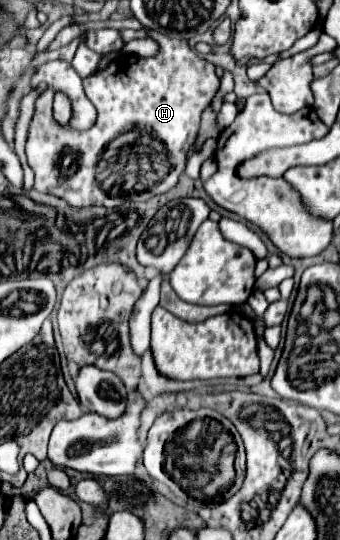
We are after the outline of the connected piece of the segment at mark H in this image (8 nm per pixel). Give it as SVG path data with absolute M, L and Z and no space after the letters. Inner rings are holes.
M151 32L151 38L161 46L161 52L157 56L139 58L135 54L121 54L101 72L83 78L85 94L97 108L97 122L93 124L93 128L85 132L73 132L55 126L55 120L51 116L33 116L27 140L27 160L35 172L35 190L65 198L71 206L115 208L125 200L149 200L151 196L163 194L177 184L177 178L185 166L185 154L198 136L201 114L219 90L219 76L215 74L215 64L197 56L187 46L187 40L167 38L165 34L155 32ZM143 132L153 140L153 154L145 152ZM123 134L127 134L127 138L123 138L123 142L115 142L117 146L113 148L113 158L107 160L109 144L113 144L113 140Z

